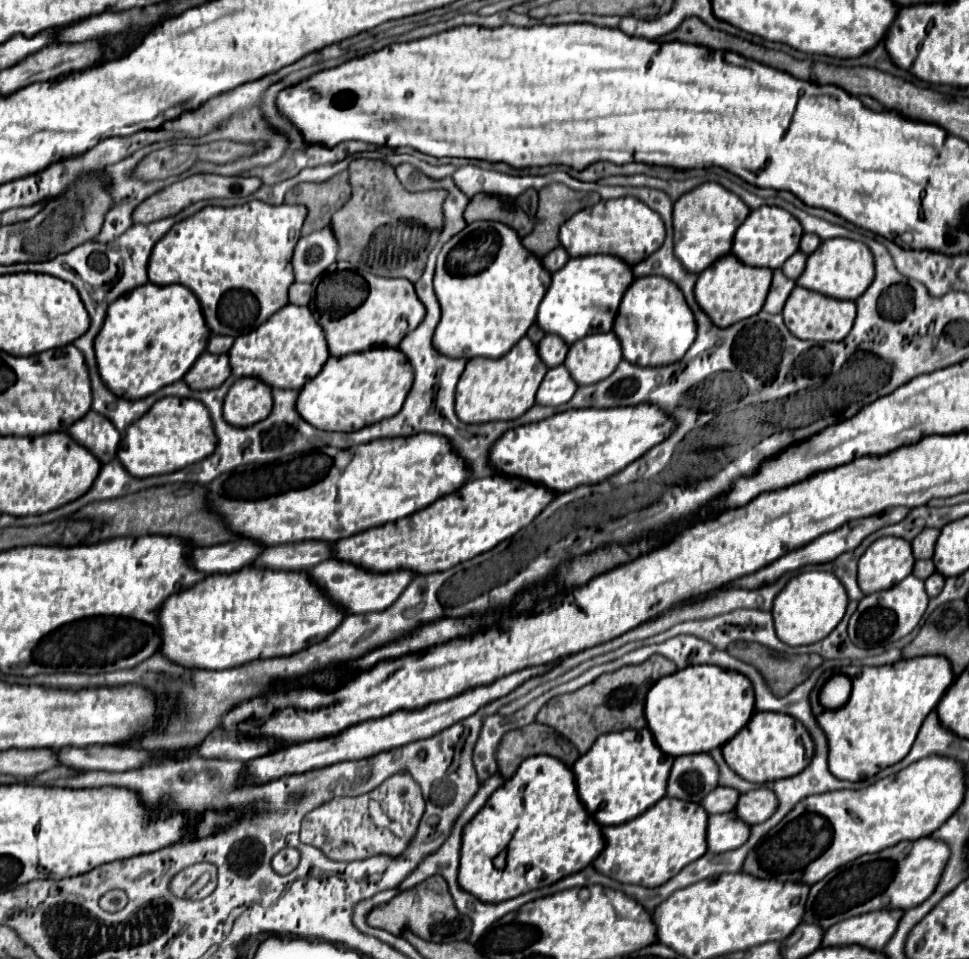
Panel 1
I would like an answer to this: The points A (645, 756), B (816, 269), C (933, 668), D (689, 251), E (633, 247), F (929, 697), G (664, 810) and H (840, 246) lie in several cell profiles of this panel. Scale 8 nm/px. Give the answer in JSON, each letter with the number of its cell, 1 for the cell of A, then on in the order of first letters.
{"A":1,"B":2,"C":3,"D":4,"E":5,"F":3,"G":6,"H":2}

